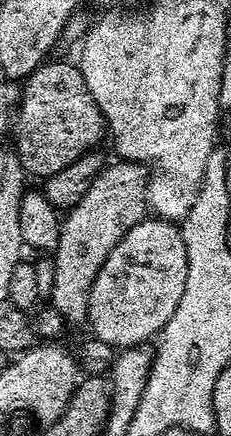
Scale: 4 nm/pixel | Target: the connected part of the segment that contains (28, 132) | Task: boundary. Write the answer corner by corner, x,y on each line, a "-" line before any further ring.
53,59
47,60
45,63
39,65
37,69
31,71
29,77
25,78
23,85
26,86
22,89
22,106
20,106
19,109
17,106
16,109
16,125
18,121
18,153
16,153
16,159
31,178
38,177
38,179
45,179
54,176
58,172
63,171
64,167
68,167
69,164
76,163
76,161
86,153
99,148
98,144
102,141
102,133
104,137
108,126
105,117
103,117
102,112
100,111
100,107
96,103
96,99
92,99
92,91
88,91
88,83
84,83
84,75
77,64
69,65
66,61
53,61

